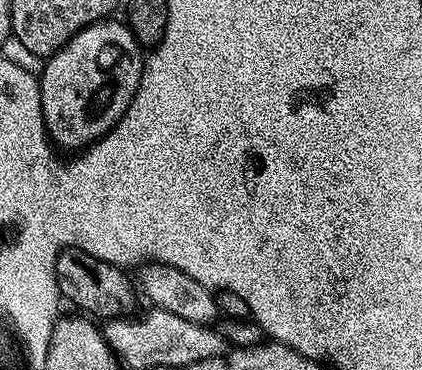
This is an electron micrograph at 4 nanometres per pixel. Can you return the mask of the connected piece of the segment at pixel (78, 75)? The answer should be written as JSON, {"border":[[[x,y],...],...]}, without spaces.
{"border":[[[104,20],[87,26],[77,36],[73,36],[57,53],[46,59],[43,75],[39,78],[39,106],[43,109],[43,122],[47,125],[46,137],[60,151],[78,152],[91,145],[98,138],[103,138],[117,125],[121,116],[129,108],[137,88],[141,84],[144,47],[140,46],[126,21]]]}

